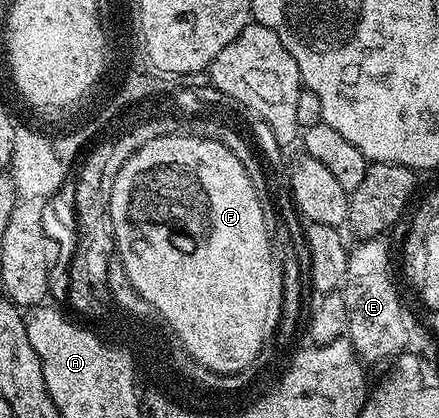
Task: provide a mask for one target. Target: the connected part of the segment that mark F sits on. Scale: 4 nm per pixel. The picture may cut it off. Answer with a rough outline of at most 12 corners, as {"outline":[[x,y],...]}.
{"outline":[[158,136],[110,197],[130,283],[212,374],[280,275],[242,160]]}

